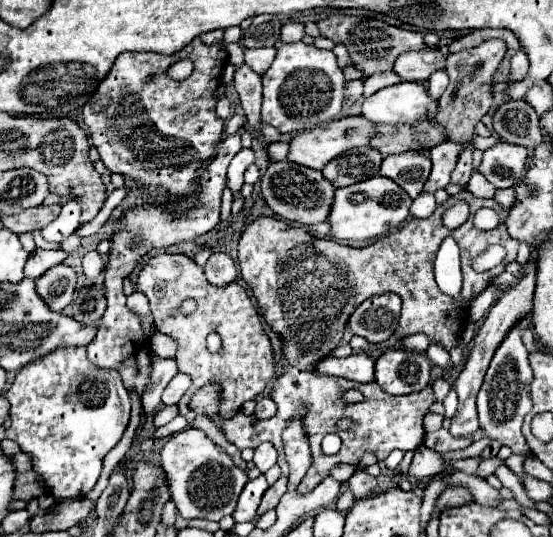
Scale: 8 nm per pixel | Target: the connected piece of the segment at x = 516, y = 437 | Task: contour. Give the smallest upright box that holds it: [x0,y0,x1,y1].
[478,316,532,456]

